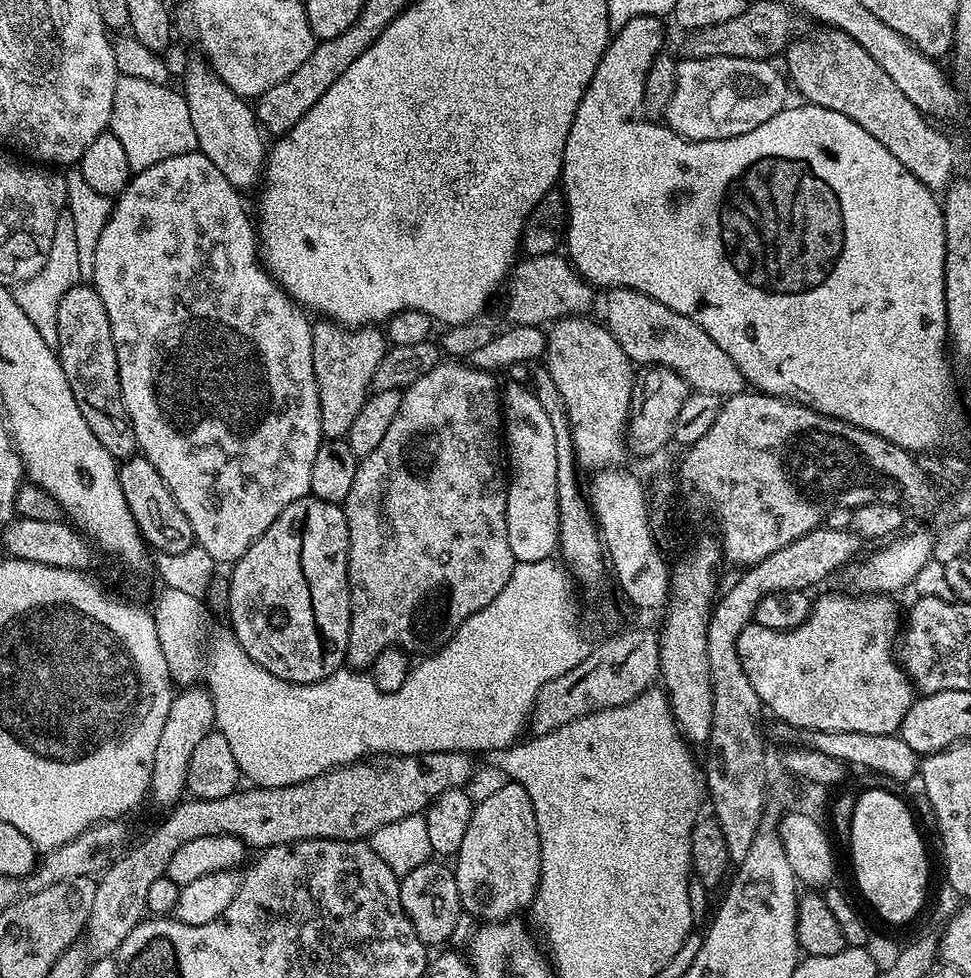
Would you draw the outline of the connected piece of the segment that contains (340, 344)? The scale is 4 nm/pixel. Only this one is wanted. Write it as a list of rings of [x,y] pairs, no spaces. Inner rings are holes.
[[[327,318],[313,323],[314,378],[318,384],[320,430],[325,437],[347,437],[358,410],[368,401],[374,370],[378,370],[378,362],[382,362],[389,347],[385,333],[376,326],[345,328]]]

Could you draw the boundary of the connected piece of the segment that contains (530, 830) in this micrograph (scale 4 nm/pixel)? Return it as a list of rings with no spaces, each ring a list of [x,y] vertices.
[[[504,782],[473,807],[466,838],[454,857],[454,871],[460,907],[477,916],[477,921],[507,920],[535,901],[540,886],[540,835],[530,794],[521,784]]]

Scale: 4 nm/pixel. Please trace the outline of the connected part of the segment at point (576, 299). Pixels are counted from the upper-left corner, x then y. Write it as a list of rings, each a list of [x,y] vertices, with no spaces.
[[[559,251],[547,252],[541,256],[524,256],[513,267],[506,281],[506,292],[507,288],[508,297],[505,298],[504,304],[508,307],[509,325],[544,326],[549,322],[563,320],[566,316],[591,313],[588,311],[592,308],[593,285],[580,275],[580,271],[572,265],[567,255]]]

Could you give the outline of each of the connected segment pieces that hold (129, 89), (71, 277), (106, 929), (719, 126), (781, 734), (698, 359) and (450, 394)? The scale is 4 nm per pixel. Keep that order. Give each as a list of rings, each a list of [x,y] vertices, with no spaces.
[[[120,76],[115,84],[109,131],[122,143],[122,150],[133,173],[148,169],[166,158],[197,149],[197,135],[191,125],[189,106],[183,93],[171,88],[169,85],[126,76]]]
[[[67,210],[58,214],[58,226],[54,226],[54,242],[50,246],[50,254],[46,258],[46,266],[34,274],[34,278],[21,280],[15,285],[14,295],[18,306],[22,306],[22,314],[34,322],[38,334],[50,345],[51,348],[58,346],[58,306],[75,284],[80,283],[78,274],[78,246],[76,244],[76,231],[74,231],[74,218],[70,218]]]
[[[419,752],[409,756],[373,754],[363,760],[356,760],[353,764],[330,768],[314,778],[285,788],[248,786],[245,792],[237,790],[226,794],[226,798],[181,799],[179,804],[167,809],[168,817],[141,844],[133,843],[99,877],[90,918],[84,931],[85,951],[91,959],[111,956],[118,951],[122,942],[126,942],[126,934],[130,934],[130,930],[134,930],[134,926],[138,926],[148,912],[146,898],[150,895],[150,885],[166,875],[170,858],[174,858],[174,853],[194,838],[236,836],[245,845],[252,847],[253,844],[256,850],[273,848],[279,844],[297,844],[299,840],[364,840],[382,826],[402,818],[421,815],[446,790],[464,788],[472,776],[472,760],[473,757],[467,752]]]
[[[733,56],[681,59],[676,66],[674,94],[664,111],[663,123],[686,140],[725,140],[738,134],[746,134],[754,130],[754,126],[762,126],[762,122],[770,122],[770,118],[774,118],[774,114],[781,112],[789,103],[788,92],[790,93],[790,84],[785,73],[774,65],[775,63],[767,60]]]
[[[780,726],[776,736],[780,740],[792,740],[796,736],[797,745],[818,750],[829,758],[838,758],[846,766],[865,768],[868,772],[877,772],[880,776],[889,776],[892,780],[904,784],[907,780],[915,781],[920,770],[921,757],[898,734],[858,734],[858,730],[830,730],[813,732],[800,730],[791,726]]]
[[[610,288],[605,296],[608,296],[604,300],[606,327],[633,365],[672,368],[688,383],[689,389],[709,392],[721,398],[738,396],[745,391],[746,381],[734,358],[730,358],[730,354],[726,354],[726,350],[722,350],[722,346],[718,346],[718,342],[714,342],[698,322],[686,318],[678,310],[670,310],[670,306],[662,306],[662,302],[642,294],[637,288]]]
[[[442,362],[434,366],[430,374],[422,374],[418,382],[403,389],[394,422],[390,422],[382,443],[357,463],[354,486],[350,486],[350,494],[342,505],[348,519],[348,589],[352,607],[346,664],[353,670],[371,669],[374,658],[387,648],[403,648],[409,654],[431,654],[446,646],[470,614],[478,614],[482,606],[490,606],[490,602],[498,598],[502,586],[510,582],[510,574],[516,565],[514,554],[510,554],[510,538],[506,534],[508,485],[502,467],[502,392],[498,384],[496,388],[497,377],[493,373],[474,368],[467,362],[452,363],[456,364]]]

